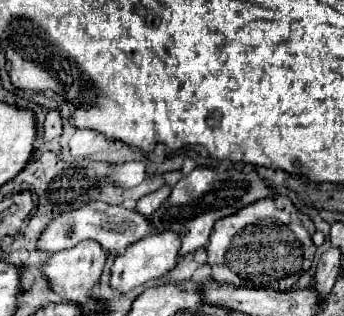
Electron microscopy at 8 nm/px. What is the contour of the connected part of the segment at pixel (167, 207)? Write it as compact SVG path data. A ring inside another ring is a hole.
M196 167L190 175L184 175L170 191L168 199L150 215L150 223L156 233L164 231L174 231L182 239L180 247L180 257L206 247L210 231L218 219L224 215L236 213L240 207L256 203L264 197L272 197L274 191L262 181L254 171L244 173L244 171L226 171L226 173L216 173L208 167ZM188 187L192 189L192 195L188 193Z

